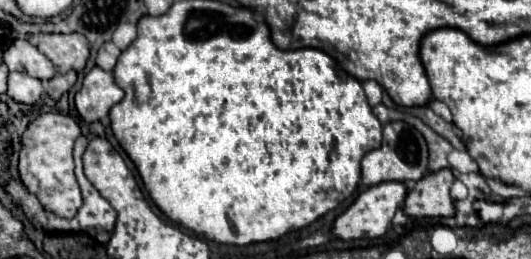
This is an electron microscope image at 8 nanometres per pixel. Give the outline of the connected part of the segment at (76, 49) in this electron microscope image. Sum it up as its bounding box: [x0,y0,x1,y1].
[38,33,88,73]

